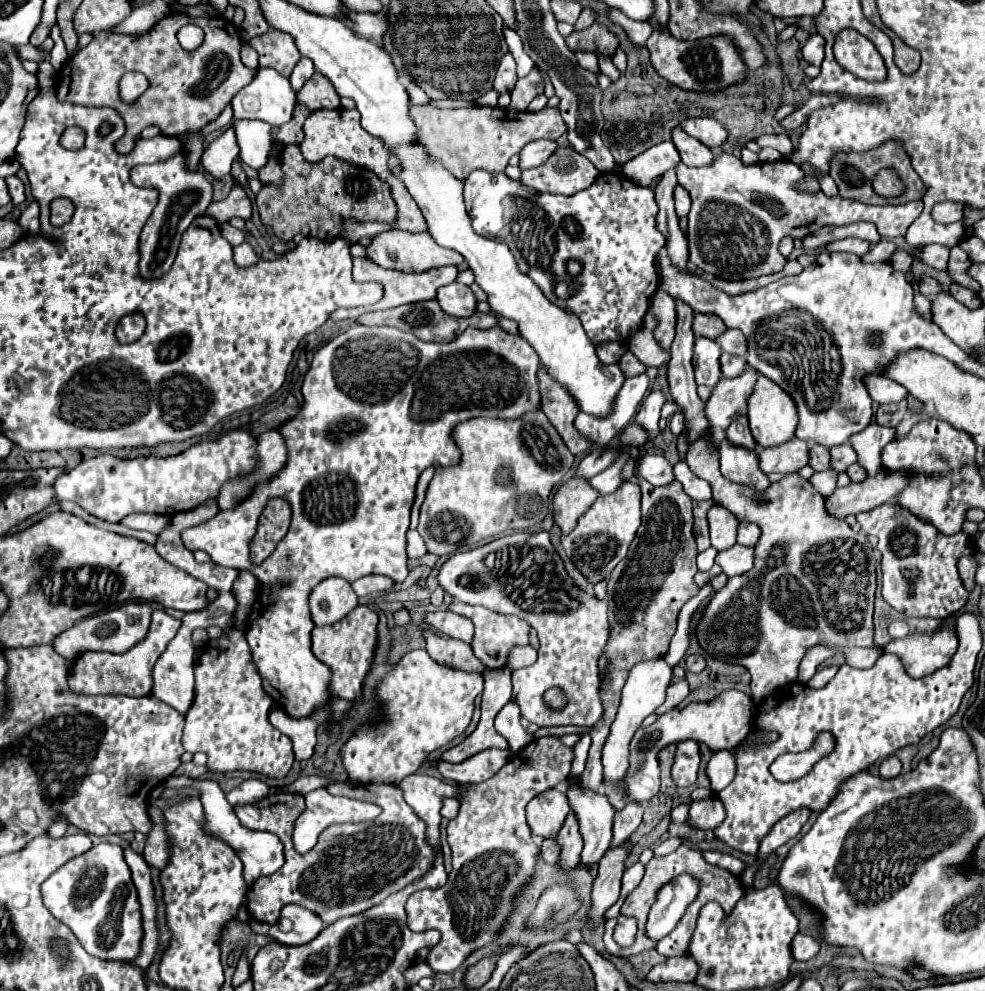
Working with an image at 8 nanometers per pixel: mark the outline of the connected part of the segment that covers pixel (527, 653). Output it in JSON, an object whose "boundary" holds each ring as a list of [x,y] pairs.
{"boundary":[[[523,646],[523,648],[519,648],[519,652],[515,648],[515,650],[511,650],[511,654],[513,656],[509,658],[509,664],[507,664],[509,670],[517,670],[517,668],[523,668],[523,666],[531,666],[535,662],[535,658],[537,658],[537,650],[531,648],[531,646]]]}

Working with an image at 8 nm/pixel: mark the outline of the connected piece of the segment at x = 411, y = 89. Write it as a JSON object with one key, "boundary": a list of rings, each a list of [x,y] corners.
{"boundary":[[[411,82],[407,87],[410,102],[413,105],[425,105],[429,104],[430,99],[425,94],[423,89],[418,86],[415,82]]]}

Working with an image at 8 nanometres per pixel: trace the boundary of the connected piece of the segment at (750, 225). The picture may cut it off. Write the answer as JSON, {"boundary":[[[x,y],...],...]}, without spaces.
{"boundary":[[[721,152],[715,156],[713,164],[703,166],[703,168],[687,168],[683,162],[675,166],[675,172],[679,176],[679,184],[689,190],[691,196],[691,212],[689,212],[689,262],[693,266],[701,268],[703,272],[715,274],[717,278],[723,280],[745,280],[745,278],[759,278],[763,274],[775,274],[785,266],[785,258],[779,254],[777,246],[783,236],[791,238],[805,238],[821,228],[821,224],[851,224],[851,222],[873,222],[877,226],[877,232],[883,238],[895,238],[895,236],[905,236],[907,228],[911,222],[921,214],[923,202],[907,202],[907,204],[883,204],[883,206],[869,206],[857,200],[845,200],[841,196],[827,198],[815,194],[807,196],[801,192],[793,190],[793,184],[803,176],[803,172],[787,162],[767,162],[767,164],[753,164],[745,166],[737,156]]]}

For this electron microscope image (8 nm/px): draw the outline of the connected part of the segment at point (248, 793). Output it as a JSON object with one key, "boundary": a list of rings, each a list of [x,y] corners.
{"boundary":[[[245,780],[243,784],[235,786],[229,794],[227,794],[227,802],[235,808],[235,806],[243,806],[243,804],[253,804],[255,800],[261,800],[263,796],[269,794],[270,787],[261,780]]]}

